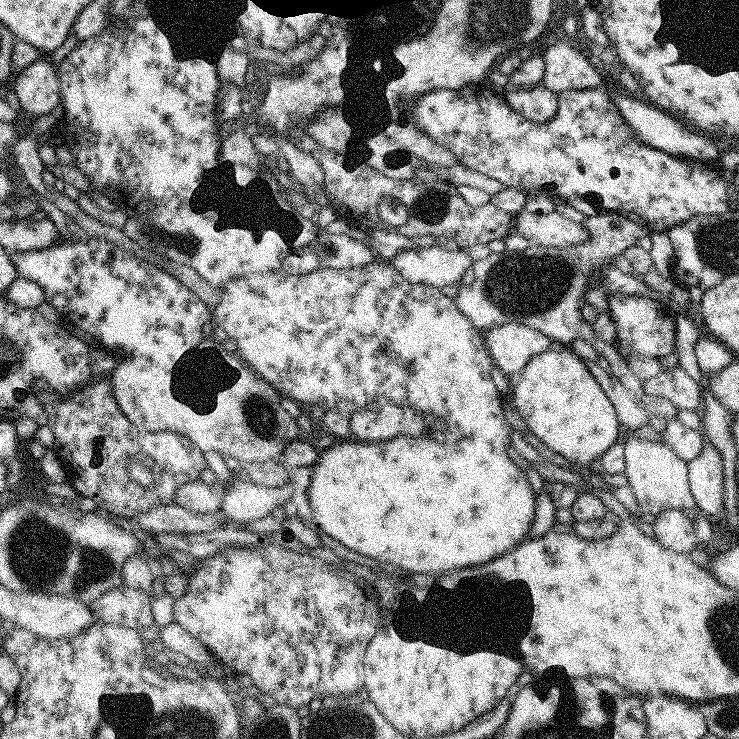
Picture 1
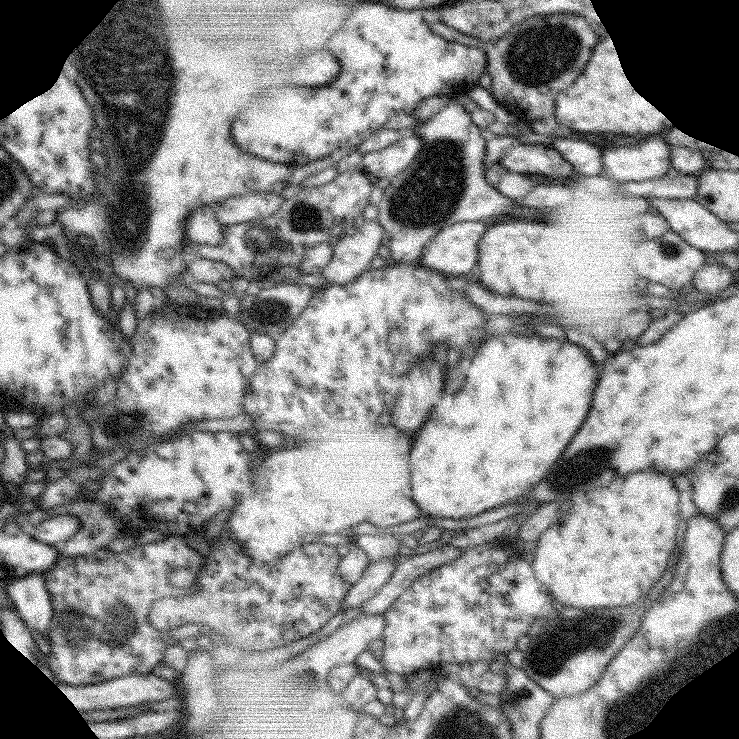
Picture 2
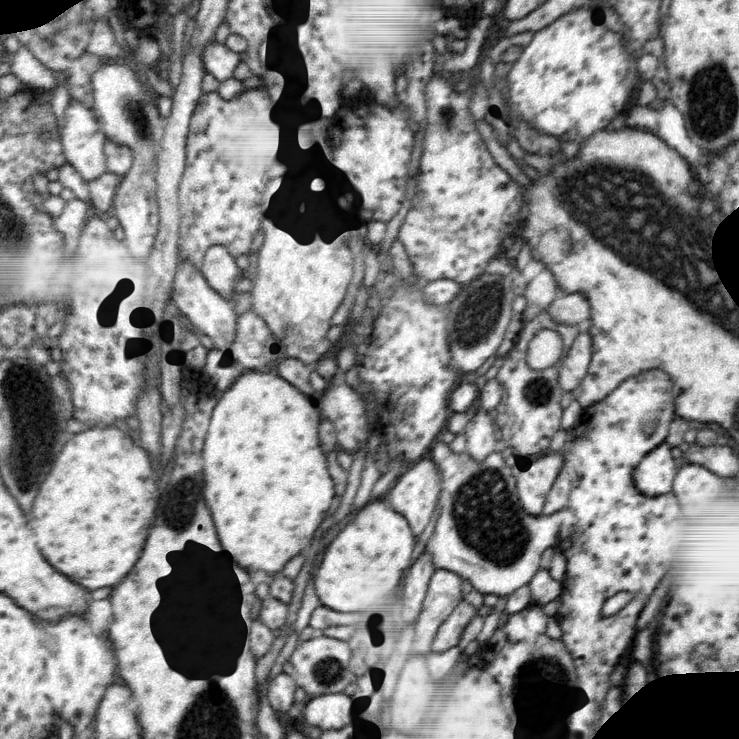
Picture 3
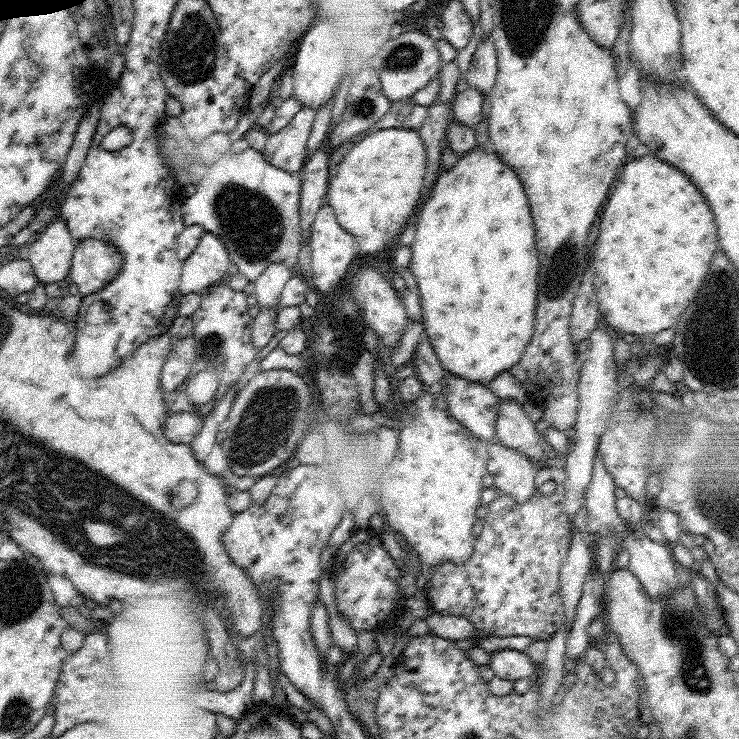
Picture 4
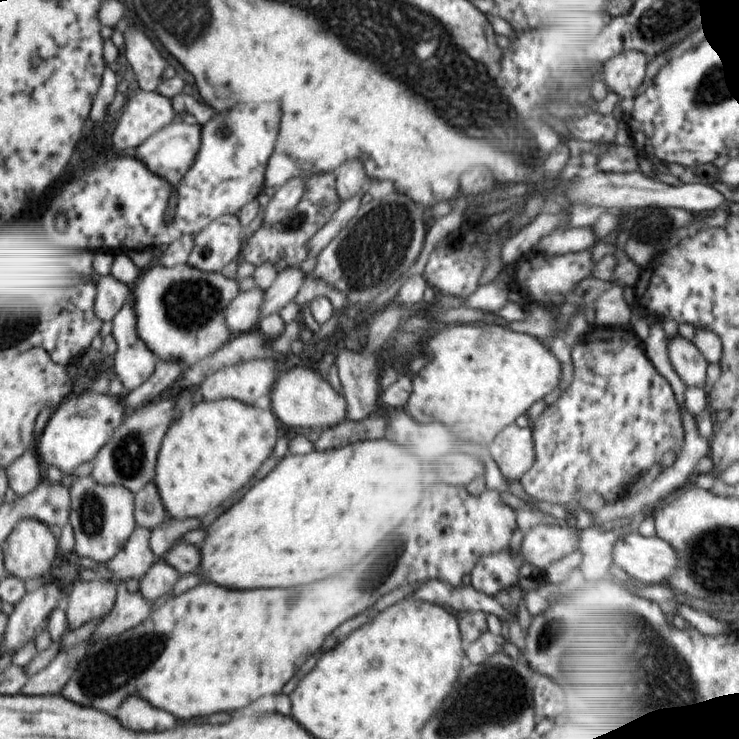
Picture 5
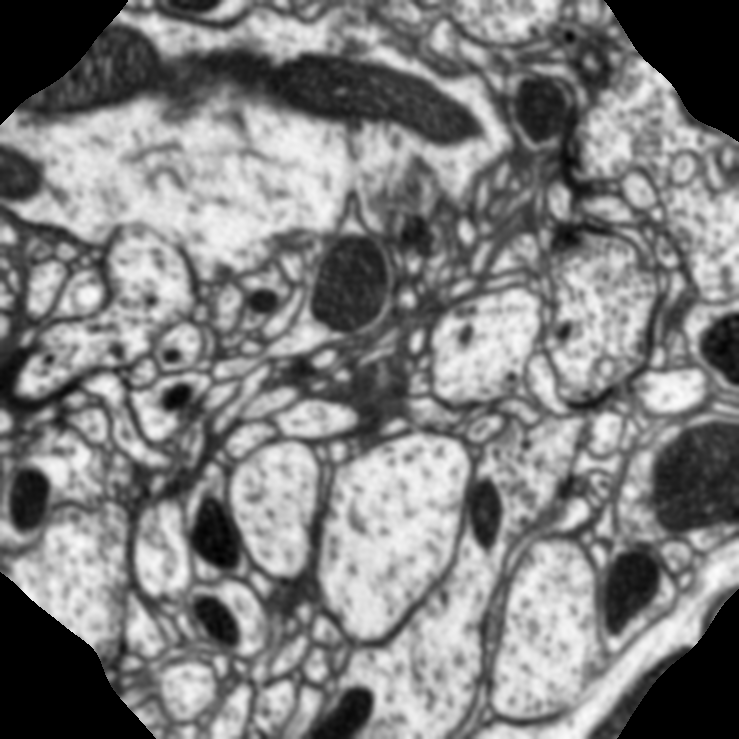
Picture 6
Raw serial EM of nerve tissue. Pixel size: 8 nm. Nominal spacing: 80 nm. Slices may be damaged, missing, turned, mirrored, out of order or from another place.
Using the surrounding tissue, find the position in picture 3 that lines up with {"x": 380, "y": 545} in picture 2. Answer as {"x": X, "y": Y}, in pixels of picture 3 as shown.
{"x": 219, "y": 302}

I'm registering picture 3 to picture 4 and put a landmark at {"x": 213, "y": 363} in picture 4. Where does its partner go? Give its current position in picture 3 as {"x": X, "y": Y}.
{"x": 531, "y": 374}

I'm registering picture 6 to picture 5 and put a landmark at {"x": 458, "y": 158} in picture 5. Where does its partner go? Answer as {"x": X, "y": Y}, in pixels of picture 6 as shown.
{"x": 350, "y": 153}

